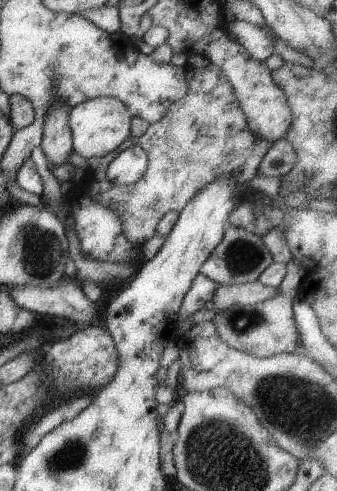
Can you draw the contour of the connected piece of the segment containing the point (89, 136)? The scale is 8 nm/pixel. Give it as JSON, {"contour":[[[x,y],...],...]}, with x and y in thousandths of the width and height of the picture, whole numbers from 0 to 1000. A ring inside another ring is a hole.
{"contour":[[[326,196],[255,204],[211,218],[205,257],[217,277],[220,308],[258,324],[347,308],[347,301],[389,275],[389,244],[392,236],[368,208]]]}

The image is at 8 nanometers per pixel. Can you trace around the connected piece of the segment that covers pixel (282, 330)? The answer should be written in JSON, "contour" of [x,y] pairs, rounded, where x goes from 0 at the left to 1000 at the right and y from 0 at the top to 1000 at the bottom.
{"contour":[[[837,597],[813,607],[724,623],[682,623],[644,629],[626,652],[653,688],[682,709],[742,719],[766,729],[795,729],[816,721],[890,721],[890,684],[869,640],[869,611]]]}

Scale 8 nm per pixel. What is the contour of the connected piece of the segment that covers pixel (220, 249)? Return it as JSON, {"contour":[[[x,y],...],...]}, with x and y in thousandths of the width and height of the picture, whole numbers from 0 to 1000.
{"contour":[[[677,460],[659,483],[659,493],[635,505],[635,513],[593,544],[593,556],[647,580],[730,578],[766,572],[777,554],[807,536],[813,536],[807,517],[783,499],[774,481],[736,473],[724,464]]]}

